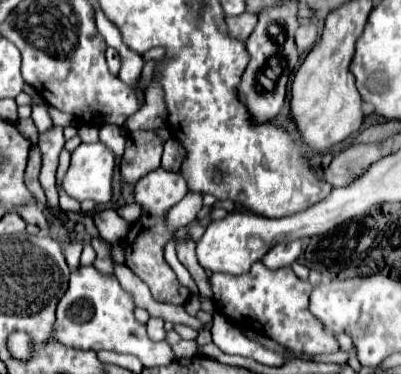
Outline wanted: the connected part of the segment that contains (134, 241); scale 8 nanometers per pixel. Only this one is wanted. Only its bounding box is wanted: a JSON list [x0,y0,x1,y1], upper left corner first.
[121,169,189,305]

